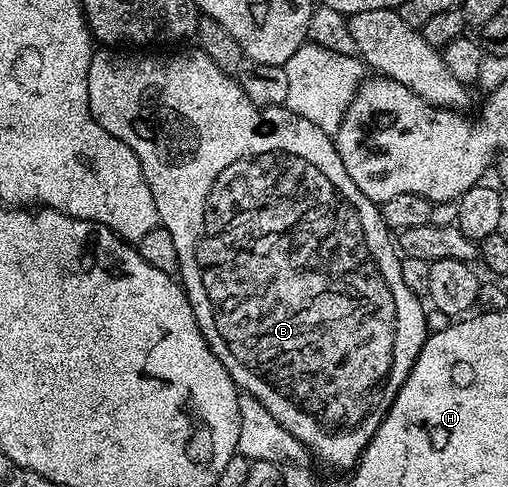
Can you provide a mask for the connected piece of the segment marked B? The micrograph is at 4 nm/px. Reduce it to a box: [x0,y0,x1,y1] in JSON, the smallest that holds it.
[87,49,431,468]

